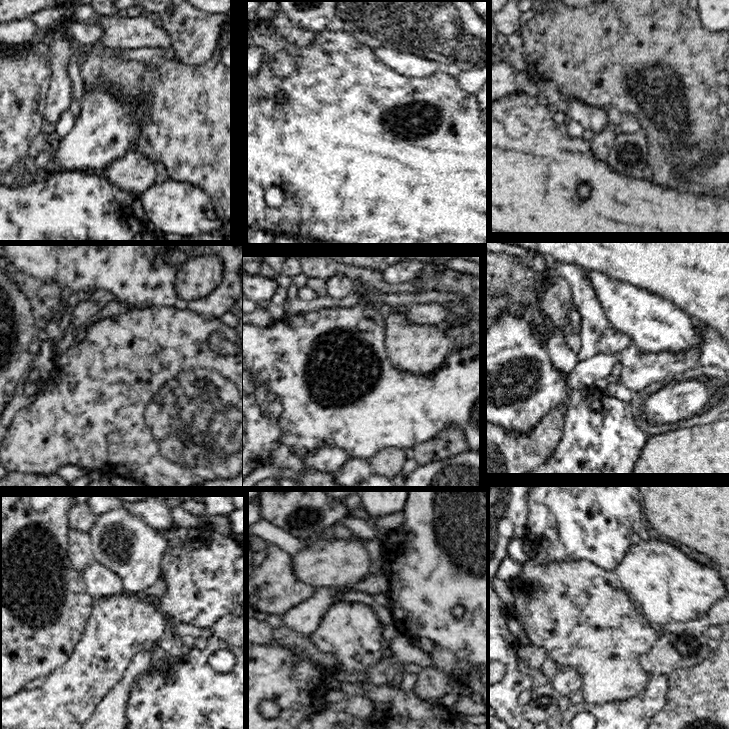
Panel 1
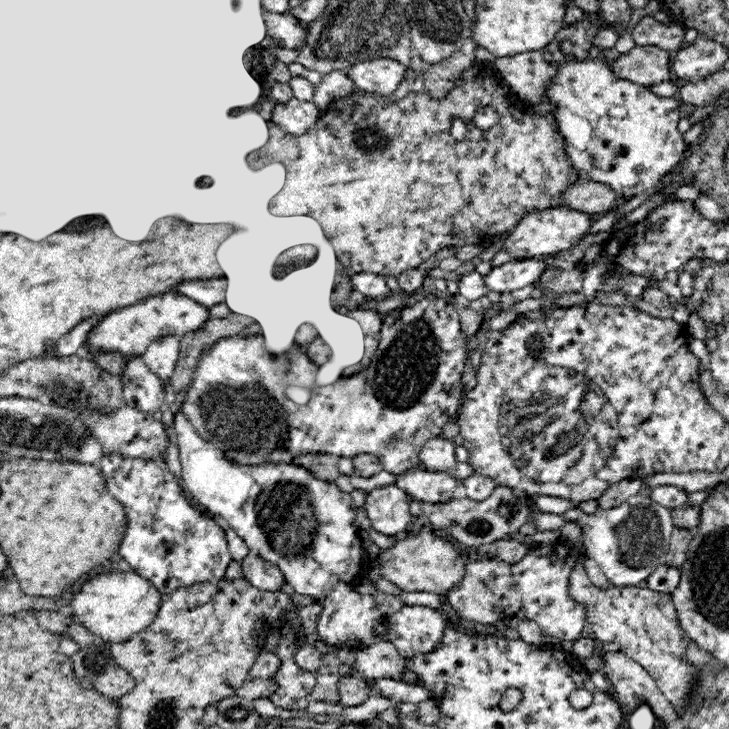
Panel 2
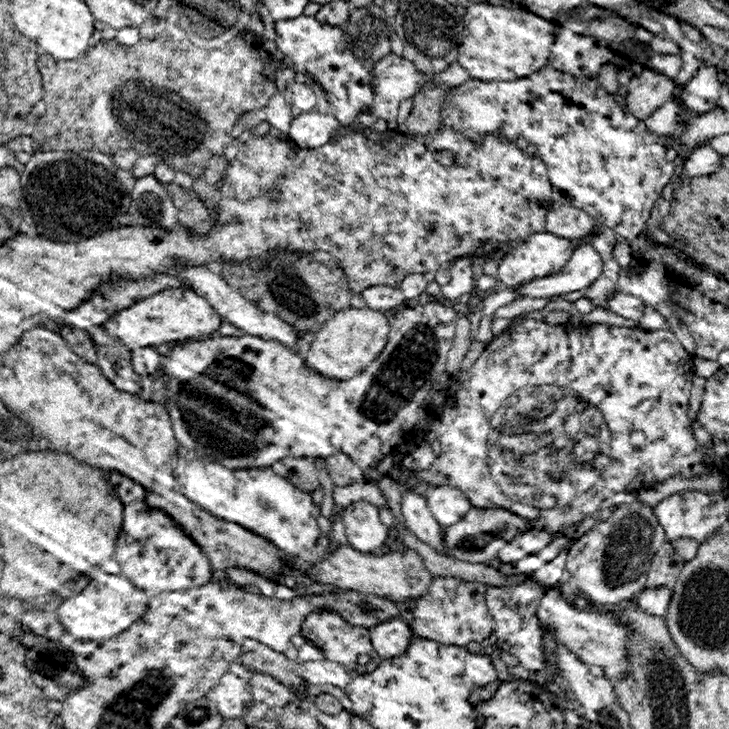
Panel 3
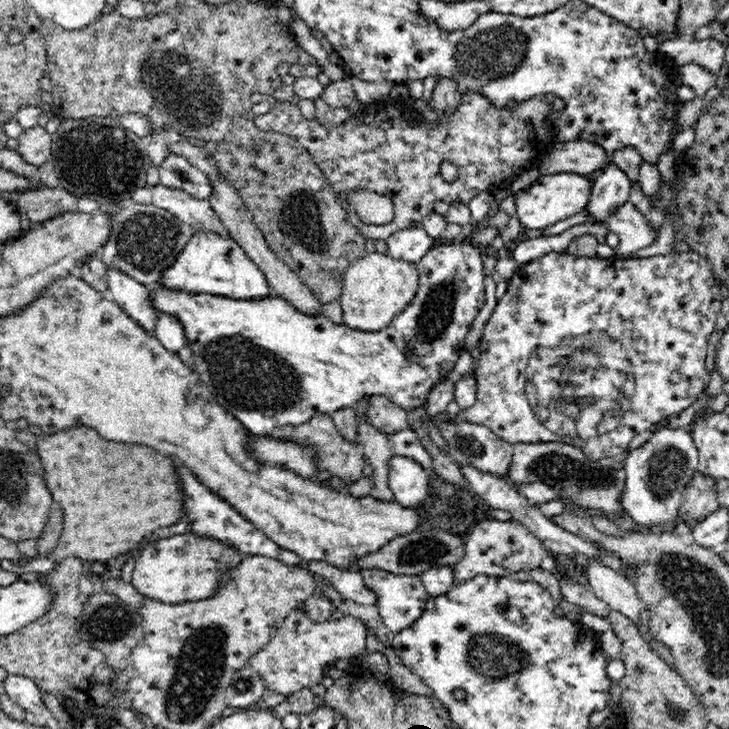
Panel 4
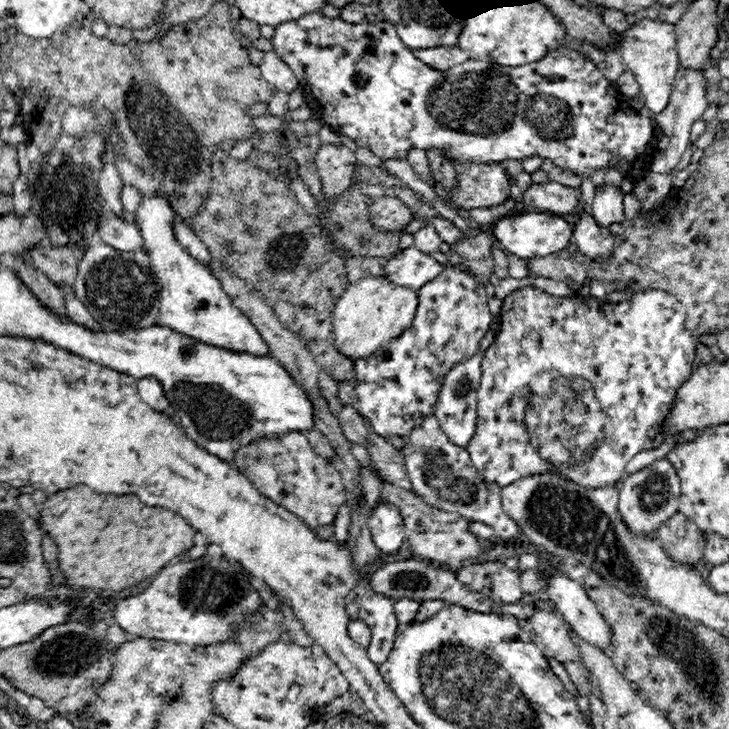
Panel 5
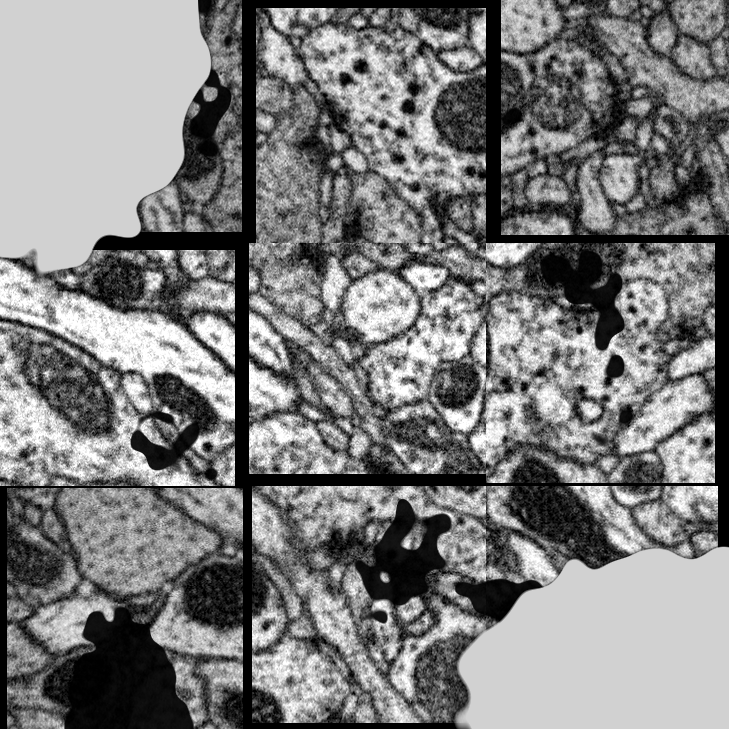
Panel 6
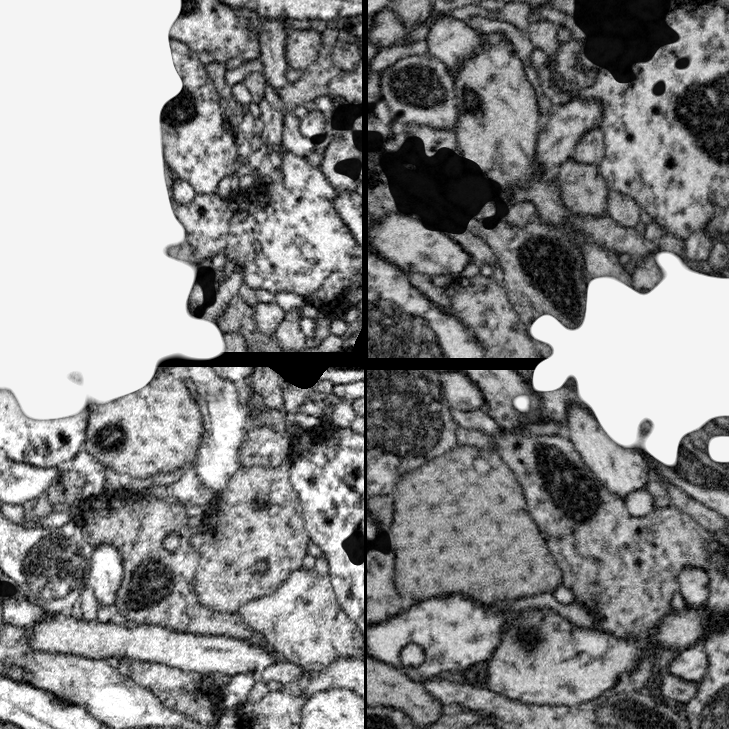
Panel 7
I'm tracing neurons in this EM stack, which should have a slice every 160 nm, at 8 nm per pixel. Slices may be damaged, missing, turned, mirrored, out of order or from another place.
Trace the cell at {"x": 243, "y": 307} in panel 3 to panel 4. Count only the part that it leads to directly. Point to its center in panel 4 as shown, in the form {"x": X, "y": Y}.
{"x": 197, "y": 213}

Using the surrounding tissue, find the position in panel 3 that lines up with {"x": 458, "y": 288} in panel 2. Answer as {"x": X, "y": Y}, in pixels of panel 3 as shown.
{"x": 461, "y": 302}

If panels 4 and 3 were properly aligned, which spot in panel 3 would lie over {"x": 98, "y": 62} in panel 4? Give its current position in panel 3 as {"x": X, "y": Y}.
{"x": 85, "y": 95}

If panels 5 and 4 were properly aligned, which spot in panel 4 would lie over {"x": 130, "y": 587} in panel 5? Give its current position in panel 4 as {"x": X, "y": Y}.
{"x": 153, "y": 551}

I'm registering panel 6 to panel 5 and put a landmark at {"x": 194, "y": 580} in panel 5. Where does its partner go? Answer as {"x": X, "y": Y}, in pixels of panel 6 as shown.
{"x": 200, "y": 586}

